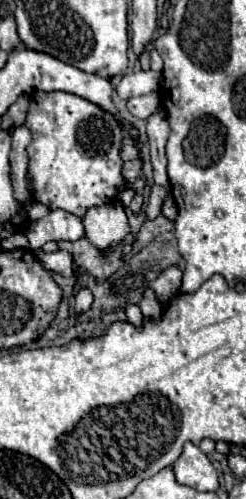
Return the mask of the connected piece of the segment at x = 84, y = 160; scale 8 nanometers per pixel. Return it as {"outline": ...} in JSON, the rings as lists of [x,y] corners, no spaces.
{"outline":[[[33,92],[25,124],[33,136],[27,154],[37,202],[47,204],[51,210],[61,208],[83,218],[87,208],[109,204],[125,190],[119,158],[119,146],[125,132],[109,112],[103,112],[75,94]]]}

